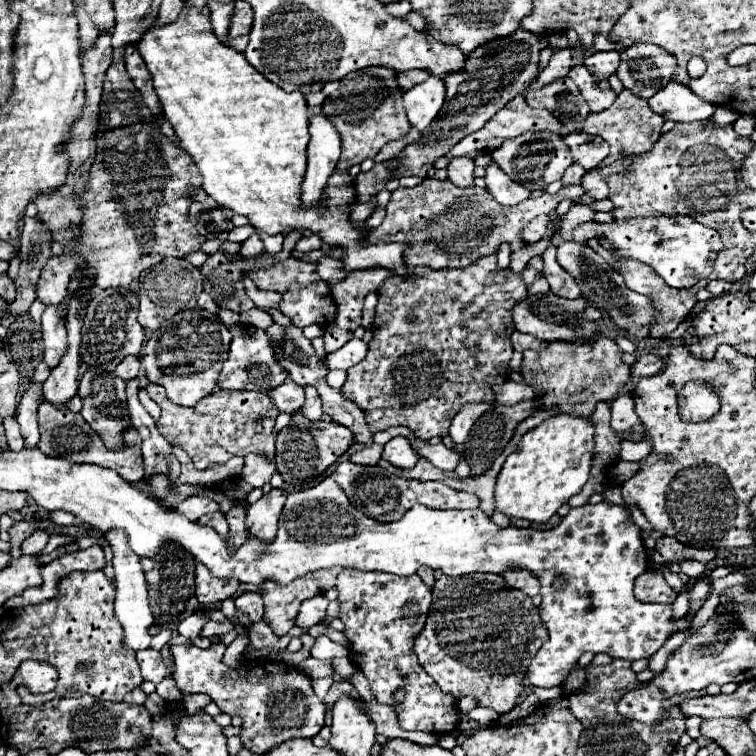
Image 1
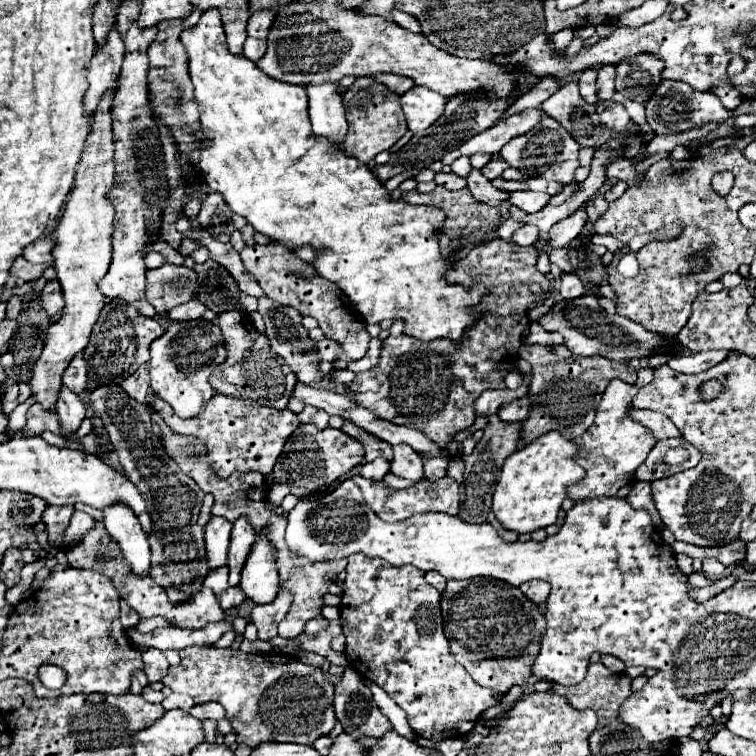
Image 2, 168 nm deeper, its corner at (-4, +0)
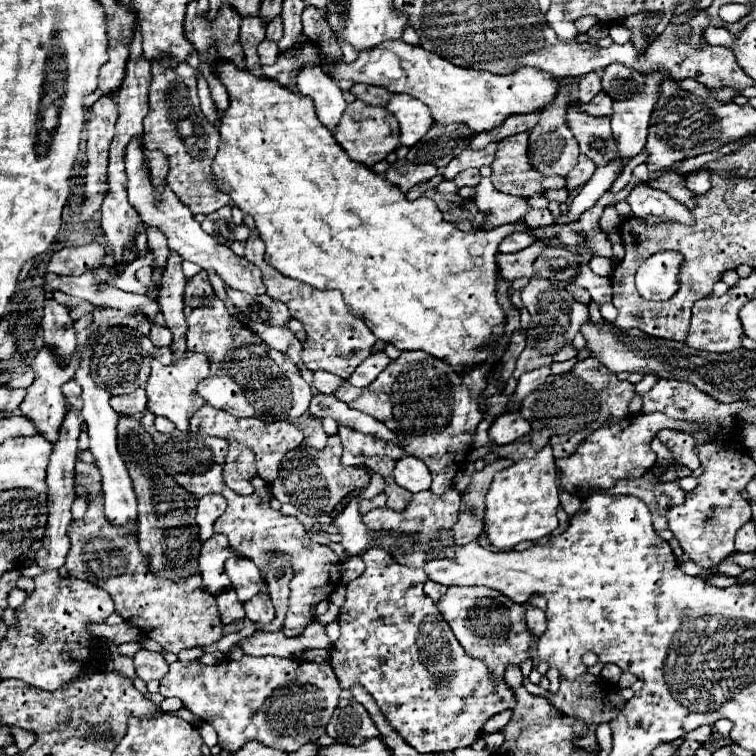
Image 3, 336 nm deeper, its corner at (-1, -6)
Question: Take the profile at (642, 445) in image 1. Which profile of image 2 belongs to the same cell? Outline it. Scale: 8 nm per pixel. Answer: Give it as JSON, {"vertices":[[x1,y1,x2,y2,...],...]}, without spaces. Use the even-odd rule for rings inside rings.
{"vertices":[[632,410,632,418,646,424,654,436,658,440,665,440,670,438,680,438,682,432,672,424,672,420,660,412,652,412,652,410]]}

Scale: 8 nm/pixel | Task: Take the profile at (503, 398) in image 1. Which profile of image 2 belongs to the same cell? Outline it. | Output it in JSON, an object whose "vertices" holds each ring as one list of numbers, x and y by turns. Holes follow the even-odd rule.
{"vertices":[[520,398,518,402,510,402,506,406,502,406,502,410,498,410,498,418,502,422,524,422,528,418,530,412,530,400,528,398]]}

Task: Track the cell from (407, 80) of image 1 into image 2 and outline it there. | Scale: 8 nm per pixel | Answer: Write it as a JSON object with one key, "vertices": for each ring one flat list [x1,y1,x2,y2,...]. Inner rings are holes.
{"vertices":[[376,74,374,78,398,96,402,96,406,90,410,90,414,86,414,82,410,82,410,78,402,78,402,76,394,76,394,74]]}

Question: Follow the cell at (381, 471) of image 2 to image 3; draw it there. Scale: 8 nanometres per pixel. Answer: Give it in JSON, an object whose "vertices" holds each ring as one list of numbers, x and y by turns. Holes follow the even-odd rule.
{"vertices":[[371,474,369,486,367,486,367,488,361,488,361,490,359,490,359,496,361,496,361,498,373,498,373,496,381,494,383,488,385,488,385,484,383,484,383,476,379,476,379,474]]}

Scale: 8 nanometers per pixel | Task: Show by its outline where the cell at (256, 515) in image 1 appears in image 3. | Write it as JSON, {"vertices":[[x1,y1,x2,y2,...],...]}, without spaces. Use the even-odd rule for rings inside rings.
{"vertices":[[261,592,259,596,253,596,251,600,247,600,245,604,245,614,249,620,253,622,261,622,261,624,269,624,275,618,275,610,271,604,269,594]]}

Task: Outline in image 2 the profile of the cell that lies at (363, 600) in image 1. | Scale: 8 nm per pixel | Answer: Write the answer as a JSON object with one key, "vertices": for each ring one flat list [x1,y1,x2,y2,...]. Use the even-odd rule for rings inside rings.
{"vertices":[[354,554,348,558,348,576,344,580,344,596,340,604,342,630,346,636,346,658,350,666,366,680,378,684,406,714,410,728,428,740,464,738,490,706,498,706,502,696,496,690,478,686,462,664,450,654,444,636,444,620,440,612,440,592,424,580,424,572,414,566,392,566,382,558]]}

